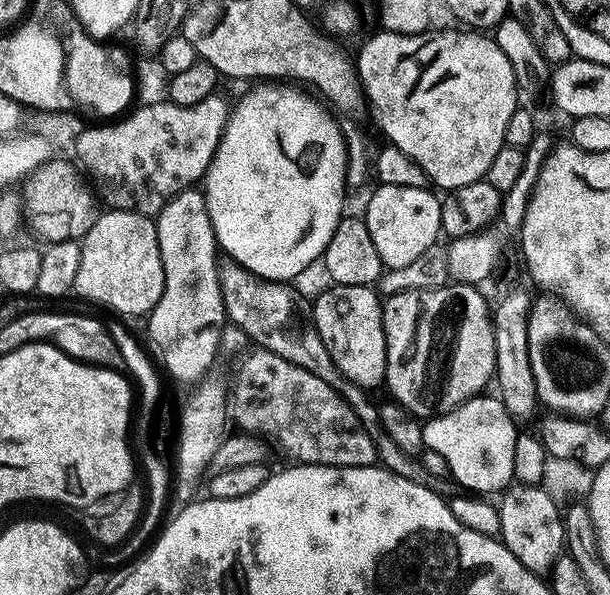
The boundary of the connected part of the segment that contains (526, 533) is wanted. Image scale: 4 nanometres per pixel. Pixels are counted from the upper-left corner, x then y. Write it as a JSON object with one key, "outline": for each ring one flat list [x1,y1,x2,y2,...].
{"outline":[[513,485,500,496,501,513,500,540,531,573,545,577,550,574,555,561,563,554,567,543,567,532,563,524,563,513,552,497,541,485,523,487]]}

